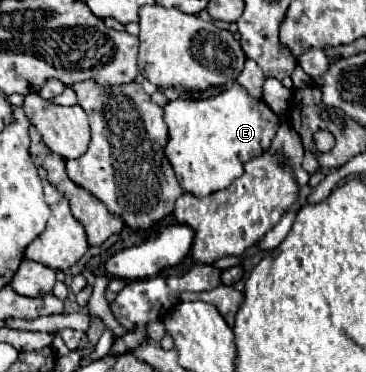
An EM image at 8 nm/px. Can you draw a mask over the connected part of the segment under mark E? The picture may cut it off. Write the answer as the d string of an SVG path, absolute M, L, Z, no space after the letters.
M240 84L212 98L178 98L164 106L164 122L168 124L168 142L164 156L170 160L184 192L206 196L228 188L244 174L242 162L270 148L278 130L278 116L262 102L252 98Z

